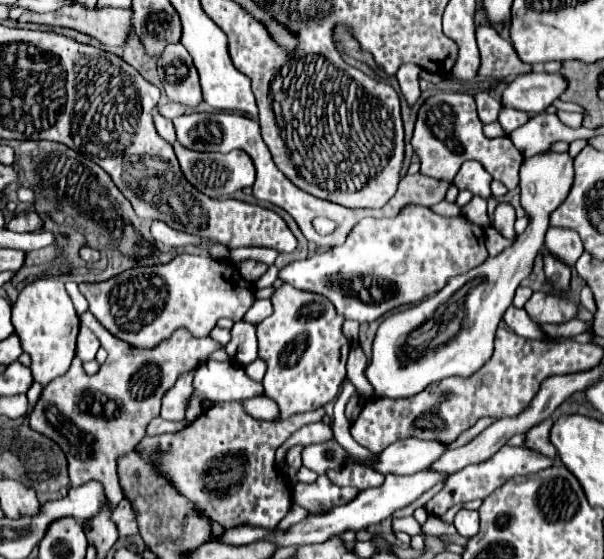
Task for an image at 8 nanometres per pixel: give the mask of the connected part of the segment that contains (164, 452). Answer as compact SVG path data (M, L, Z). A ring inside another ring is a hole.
M221 402L175 434L145 436L135 452L159 476L165 476L181 496L221 526L231 528L247 522L273 530L293 504L293 488L285 472L275 464L275 450L299 428L321 421L324 416L324 408L318 408L285 422L265 422L247 416L237 402Z

